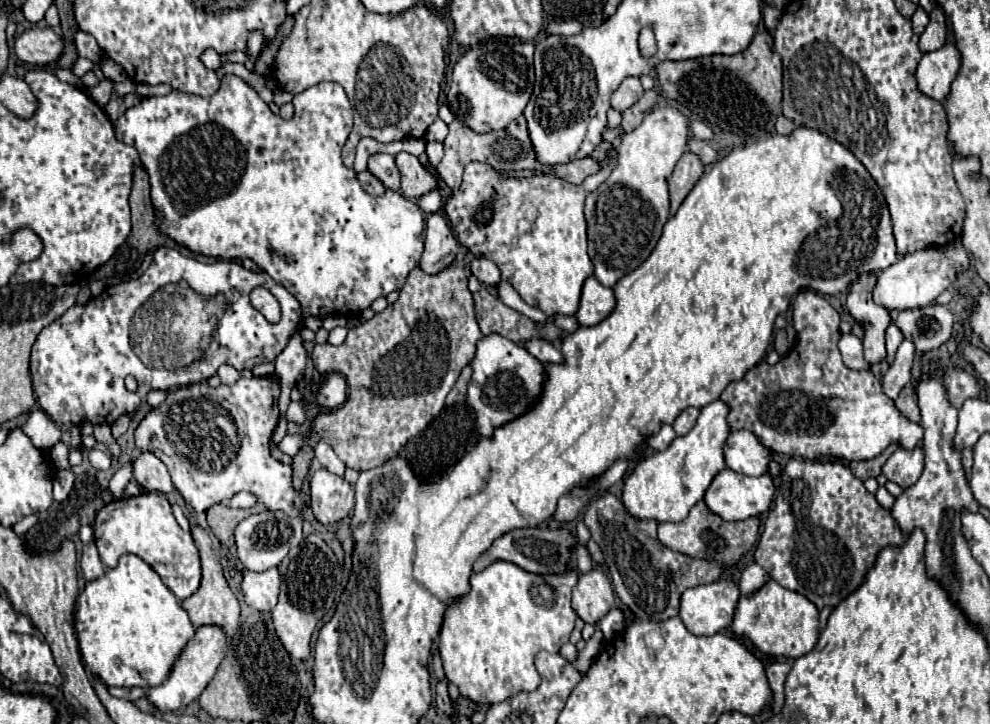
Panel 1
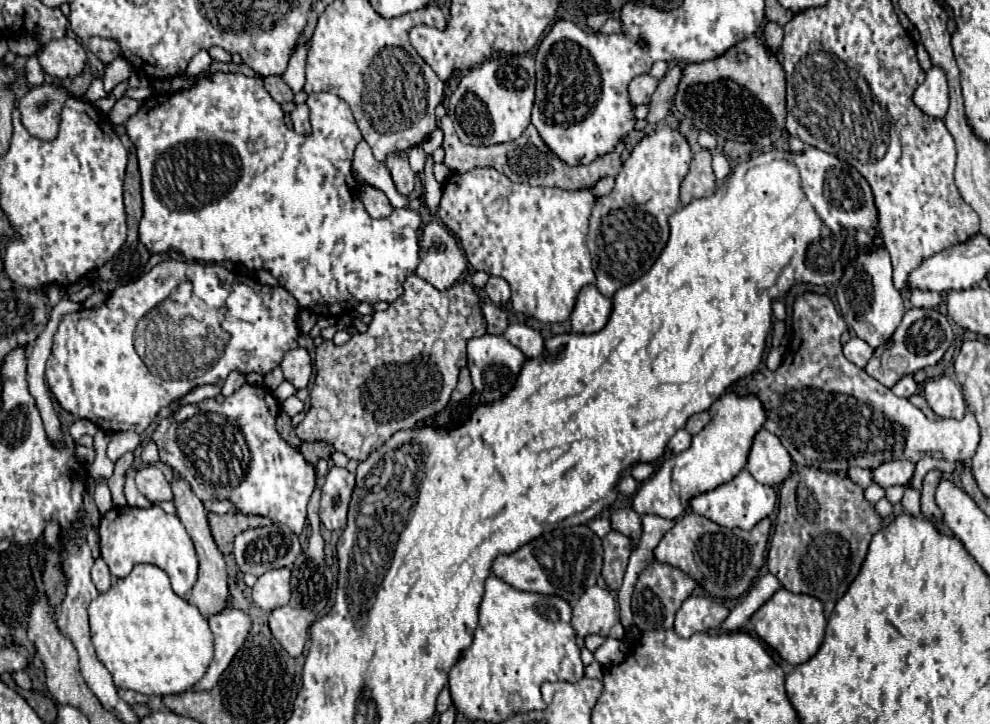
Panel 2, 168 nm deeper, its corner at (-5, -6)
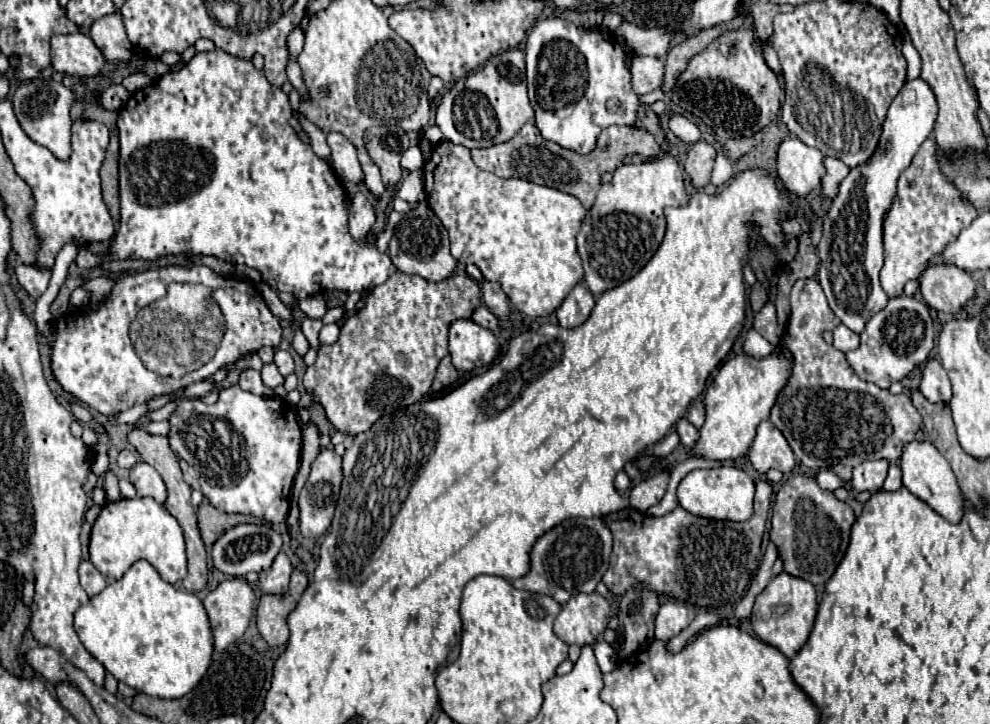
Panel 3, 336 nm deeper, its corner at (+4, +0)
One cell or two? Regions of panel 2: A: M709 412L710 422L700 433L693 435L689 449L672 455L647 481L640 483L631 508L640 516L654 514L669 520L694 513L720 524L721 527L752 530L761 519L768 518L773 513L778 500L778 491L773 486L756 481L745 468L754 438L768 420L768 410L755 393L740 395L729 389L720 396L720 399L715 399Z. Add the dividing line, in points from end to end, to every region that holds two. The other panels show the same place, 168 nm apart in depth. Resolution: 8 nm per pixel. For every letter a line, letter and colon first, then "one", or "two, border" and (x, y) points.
A: two, border (744, 468), (728, 482), (692, 496), (687, 501), (685, 513)

